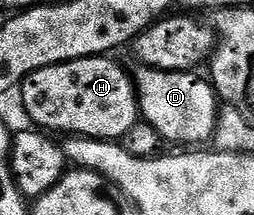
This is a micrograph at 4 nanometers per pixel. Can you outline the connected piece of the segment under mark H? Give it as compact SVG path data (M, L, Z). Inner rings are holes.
M96 55L66 61L53 67L41 67L41 71L33 71L23 81L23 109L31 116L30 124L52 134L74 135L77 137L92 137L98 141L119 141L126 138L133 126L139 124L139 94L135 91L135 82L130 72L126 73L115 62L111 55Z

